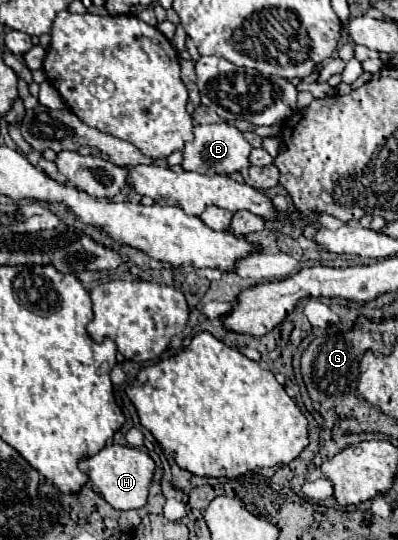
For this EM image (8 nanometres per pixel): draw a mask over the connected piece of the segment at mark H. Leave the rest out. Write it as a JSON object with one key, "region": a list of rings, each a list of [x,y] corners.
{"region":[[[108,444],[98,454],[80,462],[80,470],[90,478],[90,482],[100,490],[100,496],[116,510],[142,508],[148,498],[150,482],[154,476],[154,460],[132,446]]]}

